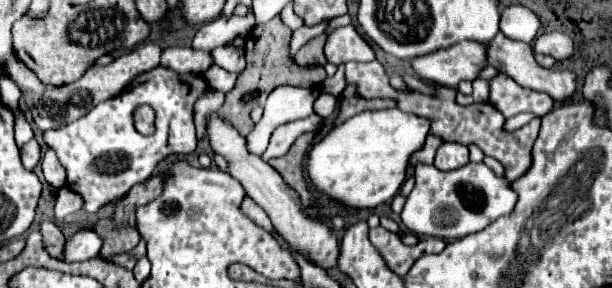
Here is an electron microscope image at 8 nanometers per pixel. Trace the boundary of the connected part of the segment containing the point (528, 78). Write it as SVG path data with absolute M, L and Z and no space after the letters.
M498 32L494 36L494 40L488 42L486 48L488 48L488 52L486 52L488 64L492 64L498 72L504 72L510 78L514 78L520 86L526 86L526 88L532 88L532 90L542 90L542 92L550 94L554 100L564 100L576 90L576 76L568 70L546 70L546 68L538 66L536 60L534 60L530 44L510 40L502 32Z

